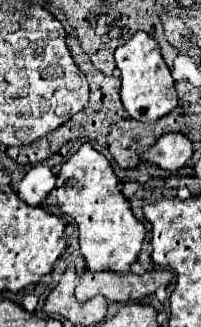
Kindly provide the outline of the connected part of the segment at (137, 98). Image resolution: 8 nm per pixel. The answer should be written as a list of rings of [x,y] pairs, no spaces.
[[[134,33],[130,41],[116,49],[114,57],[122,79],[122,105],[130,113],[130,117],[138,121],[156,121],[162,115],[168,115],[178,105],[178,93],[170,69],[162,59],[160,45],[148,33]]]

